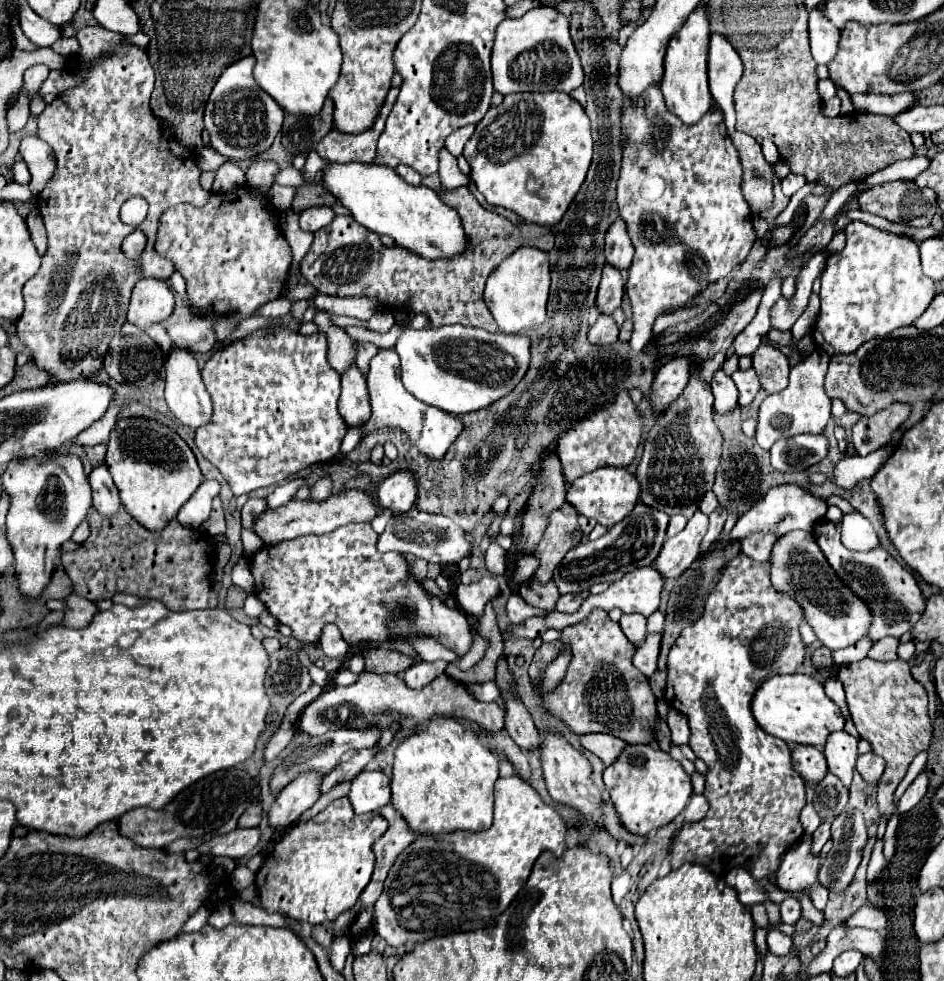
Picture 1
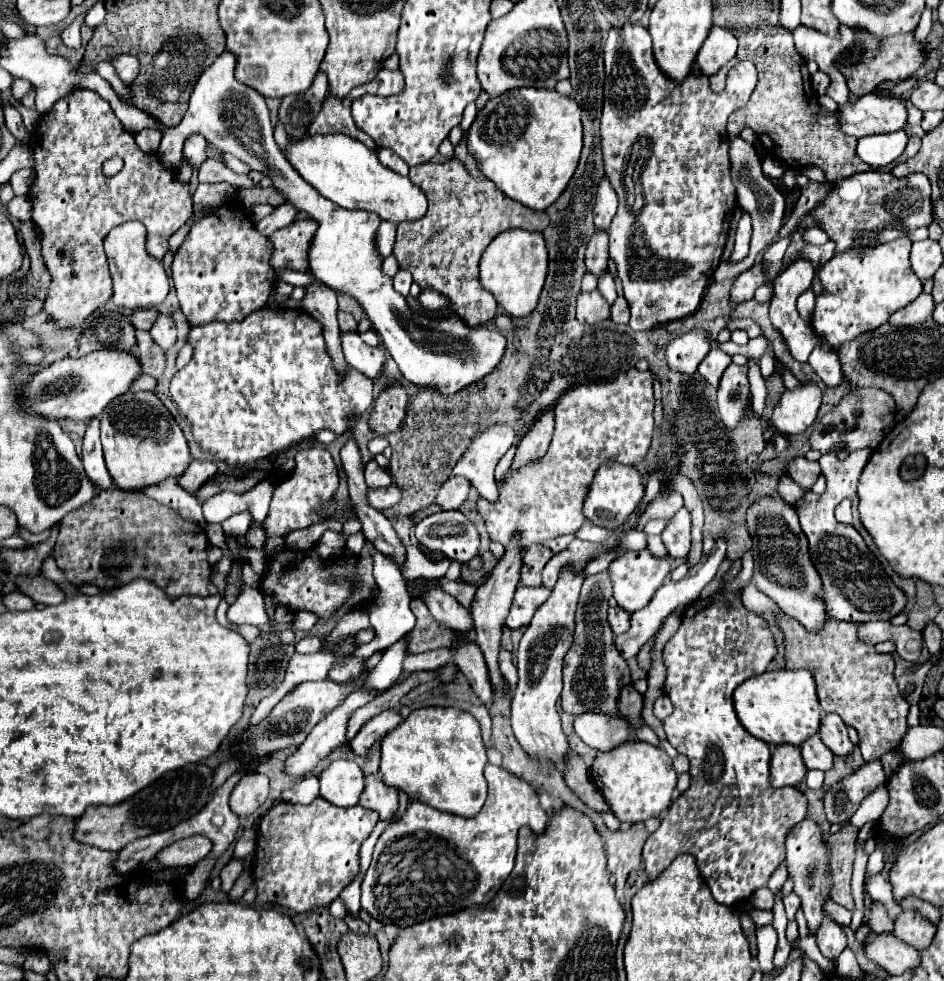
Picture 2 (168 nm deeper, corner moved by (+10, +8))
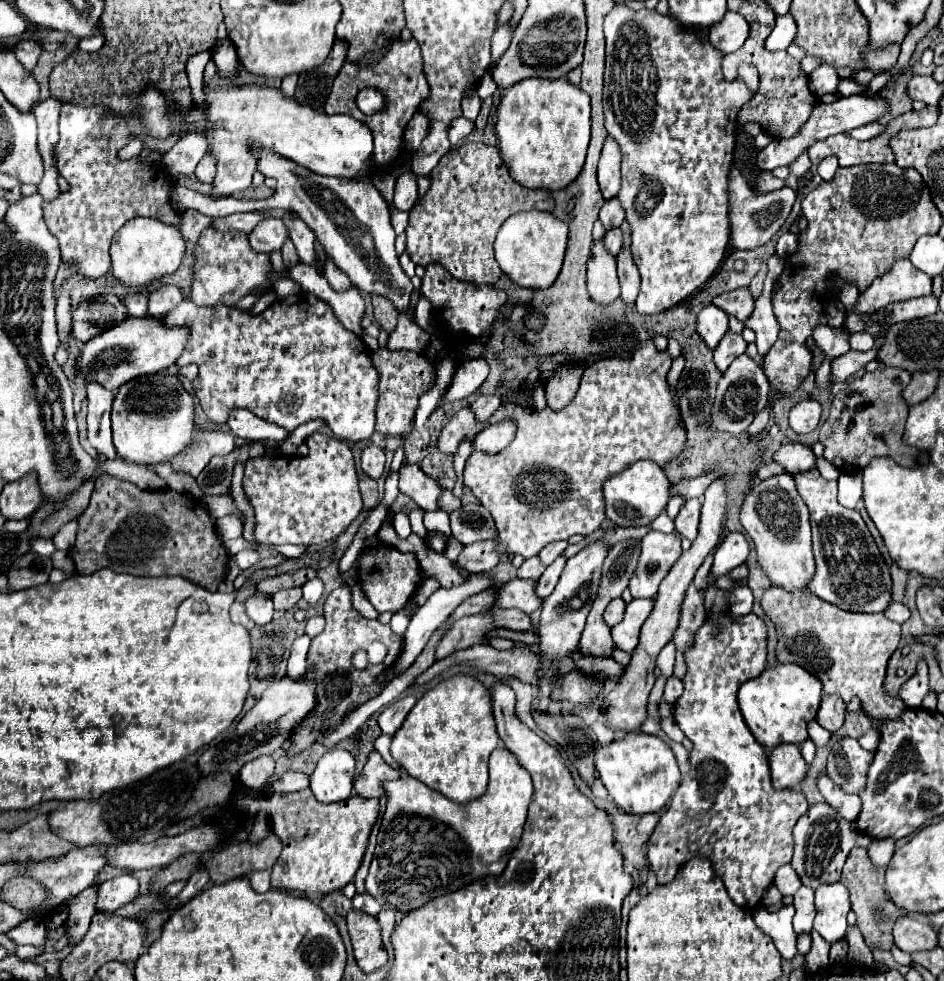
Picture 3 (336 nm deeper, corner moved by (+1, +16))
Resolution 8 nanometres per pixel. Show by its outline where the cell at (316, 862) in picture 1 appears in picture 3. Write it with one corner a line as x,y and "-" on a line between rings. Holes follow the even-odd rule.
310,790
270,794
268,798
236,794
232,805
251,814
258,811
268,814
270,828
284,846
272,868
272,888
298,892
302,896
312,896
314,892
330,894
352,882
362,866
370,832
380,816
378,798
352,796
342,802
324,804
318,802

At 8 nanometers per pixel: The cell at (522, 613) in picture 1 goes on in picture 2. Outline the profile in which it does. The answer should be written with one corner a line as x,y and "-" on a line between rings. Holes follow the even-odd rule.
517,586
515,590
515,598
513,598
513,606
511,612
505,620
505,626
511,630
517,630
521,626
527,626
535,614
535,610
547,600
551,592
545,586
539,588
527,588
527,586

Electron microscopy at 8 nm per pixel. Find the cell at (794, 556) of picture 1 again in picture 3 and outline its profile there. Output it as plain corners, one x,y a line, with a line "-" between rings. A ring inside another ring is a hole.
780,474
758,482
742,504
740,522
752,538
758,552
758,564
772,586
778,586
786,592
808,590
808,584
816,572
816,564
812,554
808,508
800,500
794,478
790,474

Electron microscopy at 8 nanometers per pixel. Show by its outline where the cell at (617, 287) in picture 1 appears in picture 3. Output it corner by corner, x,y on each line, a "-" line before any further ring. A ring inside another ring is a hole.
618,200
604,202
604,206
600,208
600,222
602,222
602,226
606,230
622,226
622,222
624,222
624,210
620,208

